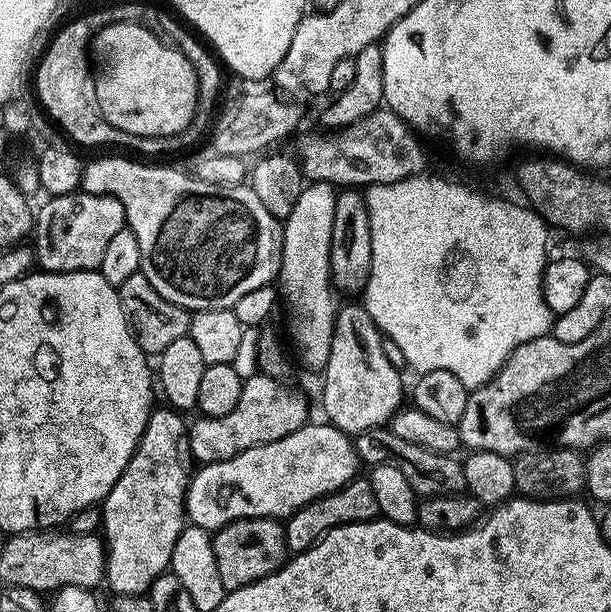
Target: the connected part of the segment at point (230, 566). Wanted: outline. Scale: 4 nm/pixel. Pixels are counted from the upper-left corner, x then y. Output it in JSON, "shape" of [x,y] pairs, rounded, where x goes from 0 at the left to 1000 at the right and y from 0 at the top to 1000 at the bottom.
{"shape":[[[393,846],[354,868],[347,874],[347,881],[349,907],[370,966],[388,964],[393,958],[403,958],[417,948],[430,948],[437,941],[444,941],[466,923],[476,905],[466,881],[465,858],[450,846]]]}

